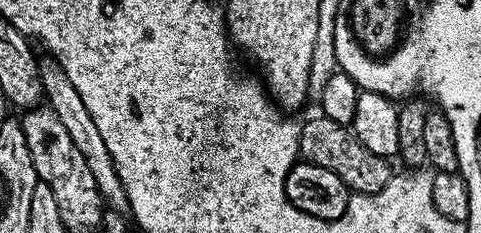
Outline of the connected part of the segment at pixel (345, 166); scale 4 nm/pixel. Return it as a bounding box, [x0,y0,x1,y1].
[299,114,395,194]

